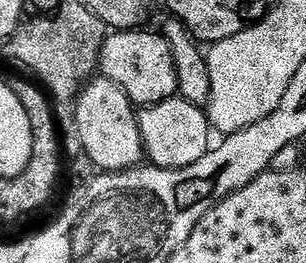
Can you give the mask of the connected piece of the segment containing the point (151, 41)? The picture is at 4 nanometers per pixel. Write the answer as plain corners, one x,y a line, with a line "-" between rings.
111,31
102,41
102,53
98,59
101,75
116,82
116,86
128,94
131,104
135,106
151,106
173,100
178,91
178,75
174,69
169,40
157,31
146,31

